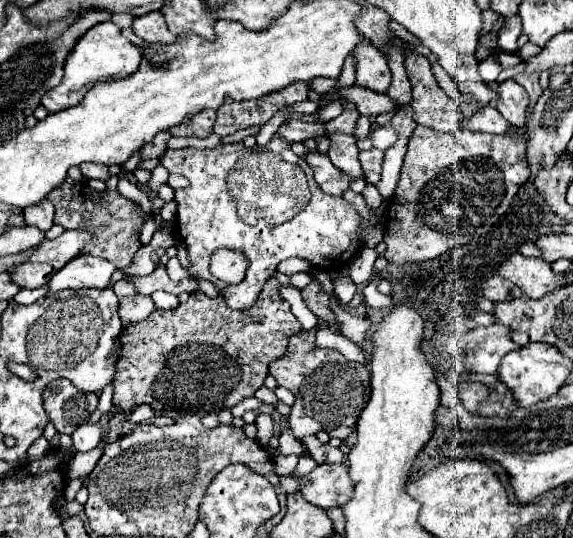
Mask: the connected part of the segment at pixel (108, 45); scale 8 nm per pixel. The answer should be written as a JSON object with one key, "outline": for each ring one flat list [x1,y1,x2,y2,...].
{"outline":[[101,22,89,28,89,32,81,36,81,40,77,40,77,48,73,48,73,52,69,52,69,60,65,60,63,82,55,86,51,92,45,92,41,104,49,112,71,108,83,100,83,96,95,82,125,78,133,74,139,68,139,64,141,64,141,50,121,34,119,26,115,26,113,22]]}

